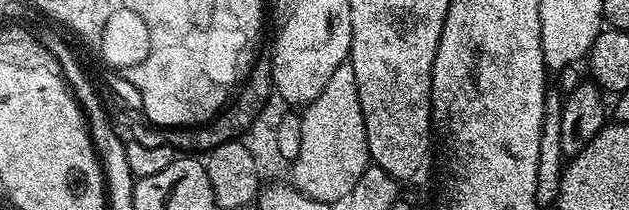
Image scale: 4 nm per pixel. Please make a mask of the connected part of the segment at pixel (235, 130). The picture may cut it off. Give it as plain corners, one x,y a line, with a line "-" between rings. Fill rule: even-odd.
261,56
254,62
243,85
236,91
232,101
207,122
202,122
196,126
154,126
146,121
144,117
138,116
136,118
135,115
128,114
121,106
110,105
108,112
115,136
119,136
121,142
143,144
146,148
170,146
175,152
197,156
202,152
219,148
219,144
238,141
250,128
252,121
255,120
260,109
263,108
272,93
274,93
274,89
271,64
268,57

